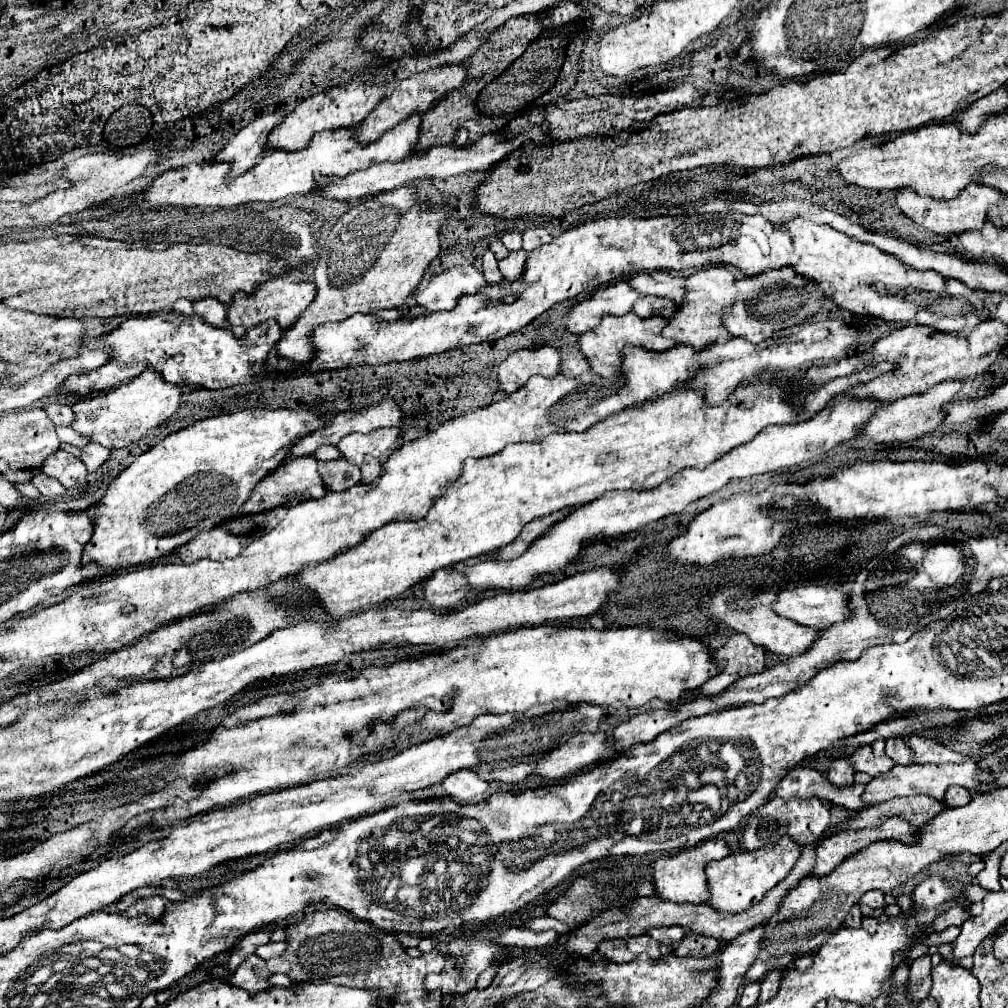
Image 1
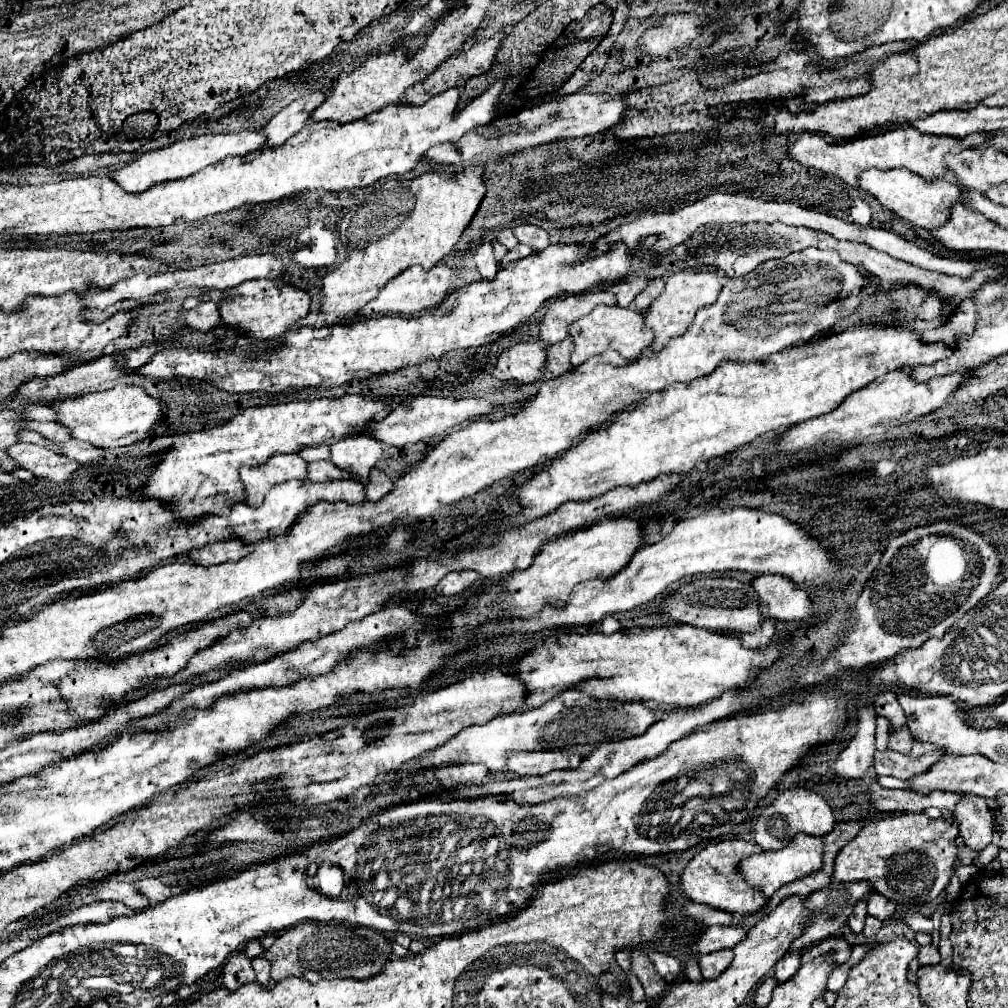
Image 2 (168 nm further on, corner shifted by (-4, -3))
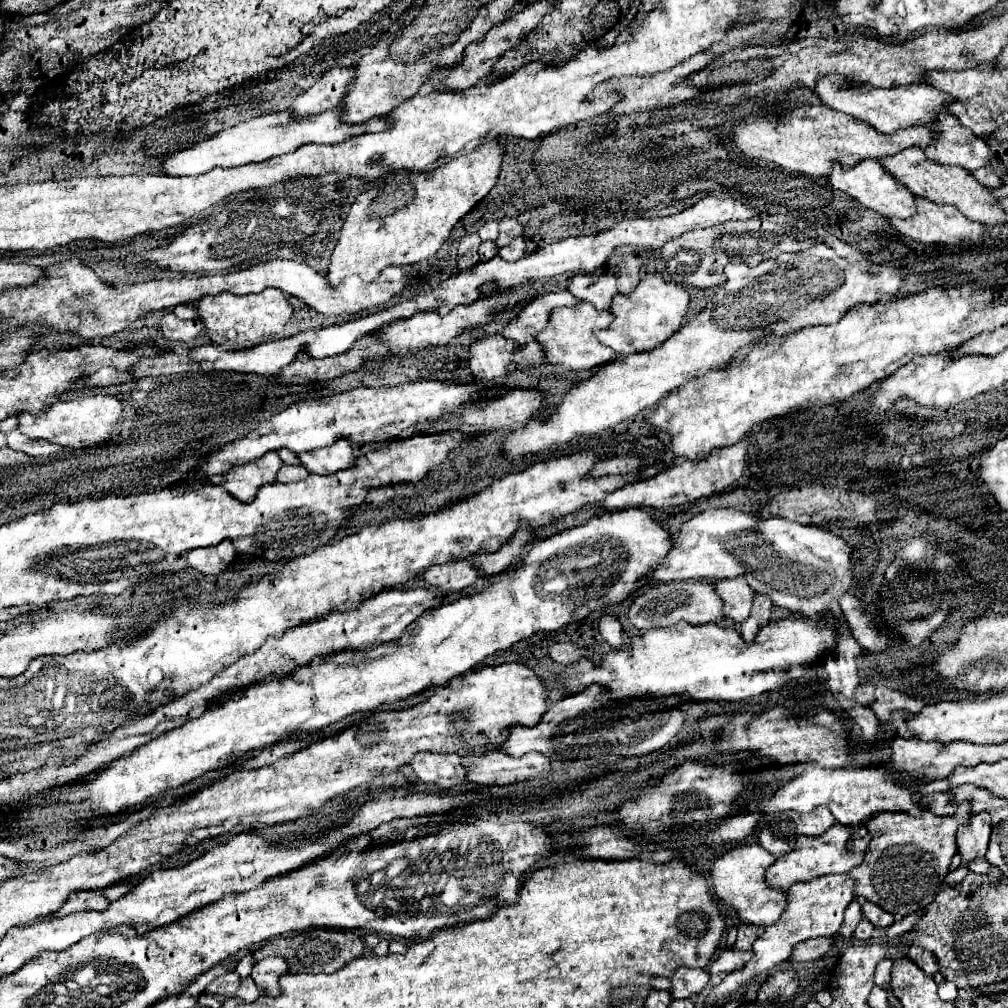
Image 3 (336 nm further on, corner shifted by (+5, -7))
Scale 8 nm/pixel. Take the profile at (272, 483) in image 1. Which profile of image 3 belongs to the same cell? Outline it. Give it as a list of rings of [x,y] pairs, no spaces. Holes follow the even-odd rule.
[[[270,451],[265,456],[259,458],[259,460],[253,460],[249,464],[243,464],[243,466],[233,466],[231,470],[227,470],[223,474],[223,480],[219,484],[219,476],[211,476],[209,480],[217,486],[223,486],[229,490],[231,496],[235,496],[237,500],[241,502],[249,502],[253,500],[255,492],[235,492],[235,490],[257,490],[259,486],[267,484],[267,482],[273,482],[279,468],[281,468],[281,458],[276,451]]]

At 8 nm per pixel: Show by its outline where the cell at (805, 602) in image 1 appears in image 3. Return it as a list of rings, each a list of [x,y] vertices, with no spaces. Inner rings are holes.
[[[745,576],[725,578],[713,582],[715,592],[723,600],[723,614],[733,622],[743,622],[749,616],[753,604],[753,590],[749,588]]]

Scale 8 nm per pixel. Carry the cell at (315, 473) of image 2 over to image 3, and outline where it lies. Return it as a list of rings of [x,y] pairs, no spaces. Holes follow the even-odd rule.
[[[283,464],[281,468],[279,468],[279,472],[277,472],[277,482],[280,483],[295,483],[297,480],[303,480],[305,476],[309,476],[307,472],[305,472],[305,468],[299,465],[288,465]]]

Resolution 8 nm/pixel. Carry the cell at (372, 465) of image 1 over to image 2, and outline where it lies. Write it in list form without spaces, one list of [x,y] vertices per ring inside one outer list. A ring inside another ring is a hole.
[[[372,468],[370,476],[368,476],[368,482],[366,482],[366,500],[376,502],[386,492],[390,492],[390,484],[392,484],[392,480],[382,470]]]

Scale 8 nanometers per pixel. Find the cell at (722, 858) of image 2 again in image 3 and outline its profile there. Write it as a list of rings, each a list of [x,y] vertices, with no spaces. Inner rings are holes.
[[[743,844],[737,848],[731,848],[727,854],[717,858],[711,864],[711,880],[713,890],[717,898],[721,898],[725,904],[733,906],[737,916],[755,926],[771,926],[779,920],[787,906],[787,894],[773,890],[765,882],[765,870],[775,862],[775,856],[771,856],[763,846],[759,844]]]

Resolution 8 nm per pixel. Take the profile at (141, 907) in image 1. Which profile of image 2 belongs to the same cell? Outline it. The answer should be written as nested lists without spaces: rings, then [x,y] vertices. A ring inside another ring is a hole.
[[[104,882],[96,892],[98,900],[112,900],[112,902],[124,902],[132,910],[146,910],[150,906],[150,900],[136,890],[136,886],[130,882]]]

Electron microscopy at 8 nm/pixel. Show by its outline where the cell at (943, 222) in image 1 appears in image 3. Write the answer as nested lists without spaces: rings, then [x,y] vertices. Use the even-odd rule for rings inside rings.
[[[861,160],[859,164],[855,164],[847,170],[839,162],[833,162],[829,182],[833,188],[849,194],[859,204],[879,212],[885,218],[891,218],[891,216],[909,218],[913,214],[913,192],[909,192],[909,188],[905,188],[903,184],[897,184],[897,180],[893,180],[893,176],[889,172],[885,172],[877,160]]]

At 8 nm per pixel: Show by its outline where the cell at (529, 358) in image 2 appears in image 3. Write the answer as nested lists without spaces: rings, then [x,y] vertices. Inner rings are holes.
[[[501,334],[477,338],[469,346],[469,368],[473,370],[475,380],[491,382],[505,376],[513,350],[513,340],[507,340]]]

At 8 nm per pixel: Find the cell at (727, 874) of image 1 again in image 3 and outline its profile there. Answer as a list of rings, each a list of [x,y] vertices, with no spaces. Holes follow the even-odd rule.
[[[833,824],[833,828],[829,828],[829,832],[821,834],[821,836],[799,836],[797,838],[797,848],[781,858],[775,860],[775,864],[771,864],[767,868],[767,884],[771,888],[777,890],[789,890],[793,884],[797,882],[809,882],[817,876],[827,876],[827,874],[847,874],[851,868],[859,866],[865,858],[865,850],[867,844],[873,836],[865,836],[853,842],[851,848],[847,848],[847,842],[853,840],[851,830],[843,824]]]

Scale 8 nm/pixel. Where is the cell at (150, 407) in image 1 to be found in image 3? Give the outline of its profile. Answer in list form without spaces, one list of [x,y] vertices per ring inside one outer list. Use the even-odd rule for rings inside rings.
[[[85,396],[79,400],[57,402],[53,404],[53,408],[49,408],[49,412],[43,412],[41,416],[21,414],[17,416],[19,420],[17,428],[29,438],[43,438],[47,442],[69,446],[69,448],[87,448],[97,442],[103,442],[107,434],[113,432],[121,412],[123,412],[123,404],[113,396]]]

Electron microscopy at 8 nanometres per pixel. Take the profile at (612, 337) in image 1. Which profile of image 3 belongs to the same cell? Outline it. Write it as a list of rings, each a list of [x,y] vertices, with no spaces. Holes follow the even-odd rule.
[[[579,300],[579,304],[571,308],[555,308],[547,326],[535,336],[535,340],[541,344],[545,360],[549,364],[561,364],[569,370],[591,370],[597,366],[607,364],[615,358],[615,352],[607,346],[603,346],[597,336],[593,334],[595,328],[607,328],[611,324],[613,316],[609,316],[607,310],[595,310],[593,304]]]

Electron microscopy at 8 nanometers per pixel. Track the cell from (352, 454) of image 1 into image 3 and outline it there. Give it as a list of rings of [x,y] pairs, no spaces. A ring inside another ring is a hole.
[[[335,442],[333,446],[323,448],[323,450],[301,452],[301,454],[297,454],[297,458],[311,474],[333,474],[337,470],[345,470],[345,468],[353,466],[355,452],[347,442],[343,442],[343,444]]]

